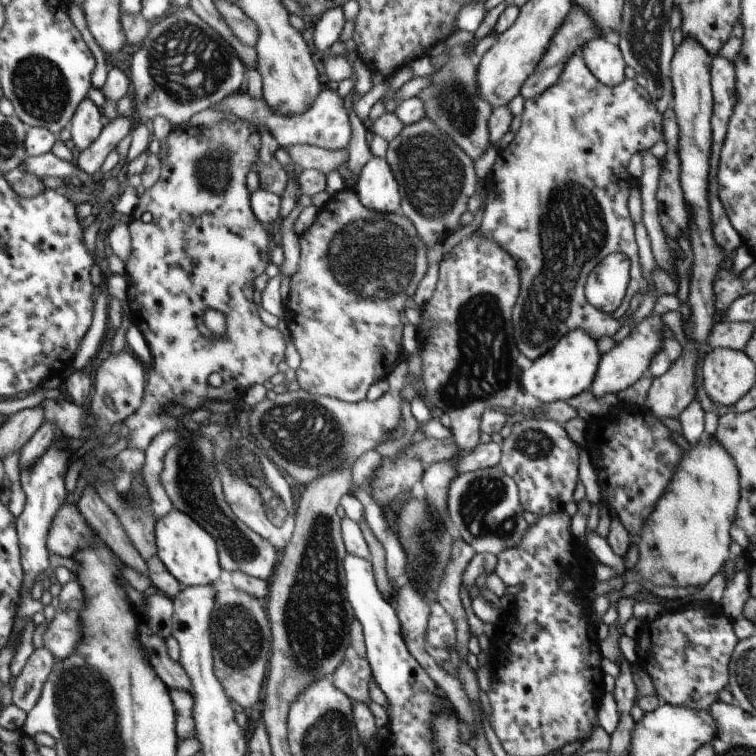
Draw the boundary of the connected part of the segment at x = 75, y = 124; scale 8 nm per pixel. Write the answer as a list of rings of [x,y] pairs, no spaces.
[[[86,98],[81,102],[76,116],[70,125],[70,138],[74,142],[75,153],[88,148],[93,142],[101,136],[105,129],[106,119],[96,104]]]

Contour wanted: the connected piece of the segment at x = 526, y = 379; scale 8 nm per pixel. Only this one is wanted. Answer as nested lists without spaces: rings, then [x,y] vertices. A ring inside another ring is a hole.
[[[570,330],[546,354],[532,361],[532,366],[523,371],[522,390],[535,396],[546,404],[554,401],[566,401],[584,390],[589,390],[594,382],[600,364],[598,342],[586,330]]]

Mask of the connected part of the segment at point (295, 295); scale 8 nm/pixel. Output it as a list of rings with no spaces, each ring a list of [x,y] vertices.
[[[342,189],[334,193],[328,201],[322,206],[317,214],[316,219],[303,234],[299,236],[300,243],[300,259],[297,266],[297,271],[291,276],[290,281],[290,296],[287,300],[285,322],[291,334],[292,342],[298,350],[301,364],[298,370],[295,370],[298,384],[302,390],[320,396],[329,396],[338,400],[357,403],[366,399],[366,392],[372,384],[379,380],[384,380],[394,368],[401,356],[402,347],[402,318],[400,312],[405,310],[406,300],[413,296],[418,286],[418,282],[422,280],[424,274],[429,267],[428,262],[428,247],[423,244],[422,240],[416,234],[414,224],[404,216],[401,212],[396,214],[380,214],[374,210],[368,210],[359,201],[358,194],[353,189]]]

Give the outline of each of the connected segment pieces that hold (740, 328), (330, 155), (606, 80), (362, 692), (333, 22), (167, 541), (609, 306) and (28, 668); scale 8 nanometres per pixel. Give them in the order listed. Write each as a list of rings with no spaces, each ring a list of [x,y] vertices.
[[[718,321],[708,334],[709,350],[729,348],[743,351],[754,332],[754,323],[746,321]]]
[[[296,144],[285,150],[299,169],[320,170],[325,175],[338,170],[339,166],[347,164],[349,160],[348,149],[334,152],[310,144]]]
[[[603,37],[592,38],[582,48],[581,55],[588,70],[606,86],[616,86],[624,82],[627,64],[618,45]]]
[[[359,657],[354,660],[345,658],[330,679],[348,698],[368,705],[371,693],[369,682],[373,679],[373,674],[366,658]]]
[[[340,6],[330,8],[321,15],[312,34],[312,42],[318,52],[327,52],[330,46],[339,40],[344,23],[344,12]]]
[[[172,508],[166,516],[157,519],[154,528],[157,548],[155,555],[183,587],[219,584],[223,570],[220,568],[217,544],[205,527],[181,510]]]
[[[612,253],[601,260],[588,275],[585,294],[594,308],[610,314],[620,305],[627,289],[628,259]]]
[[[44,645],[34,649],[12,687],[13,704],[20,710],[27,713],[36,706],[55,660],[52,652]]]

